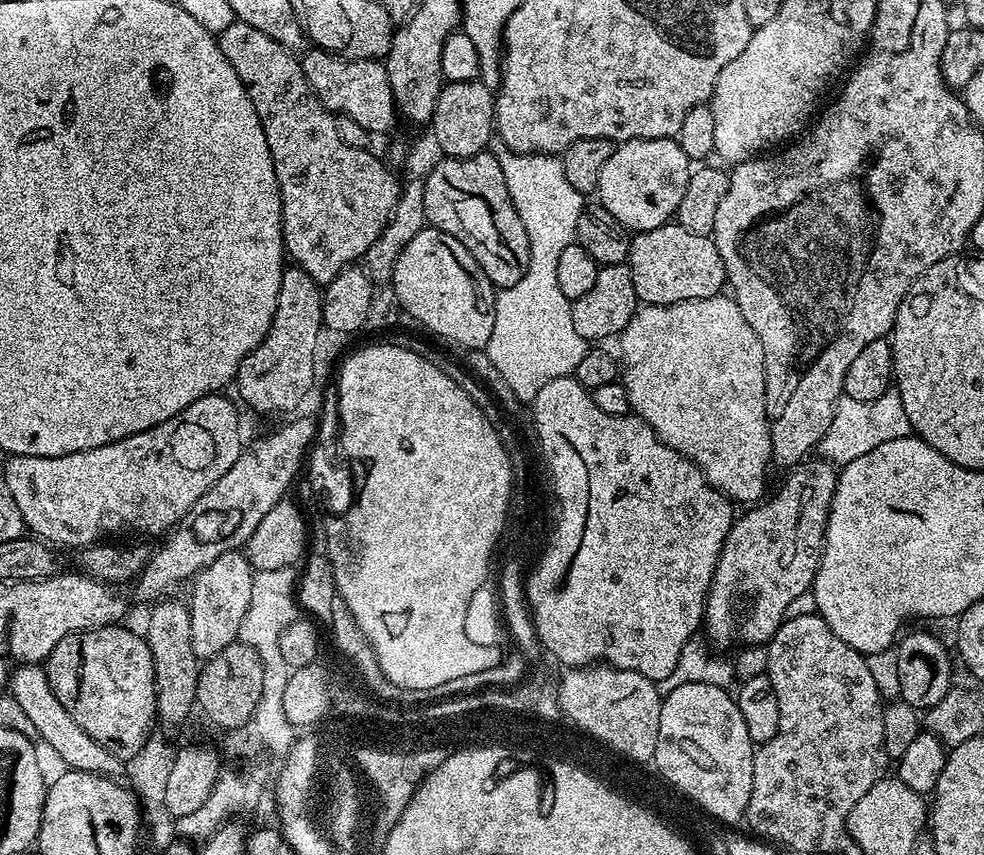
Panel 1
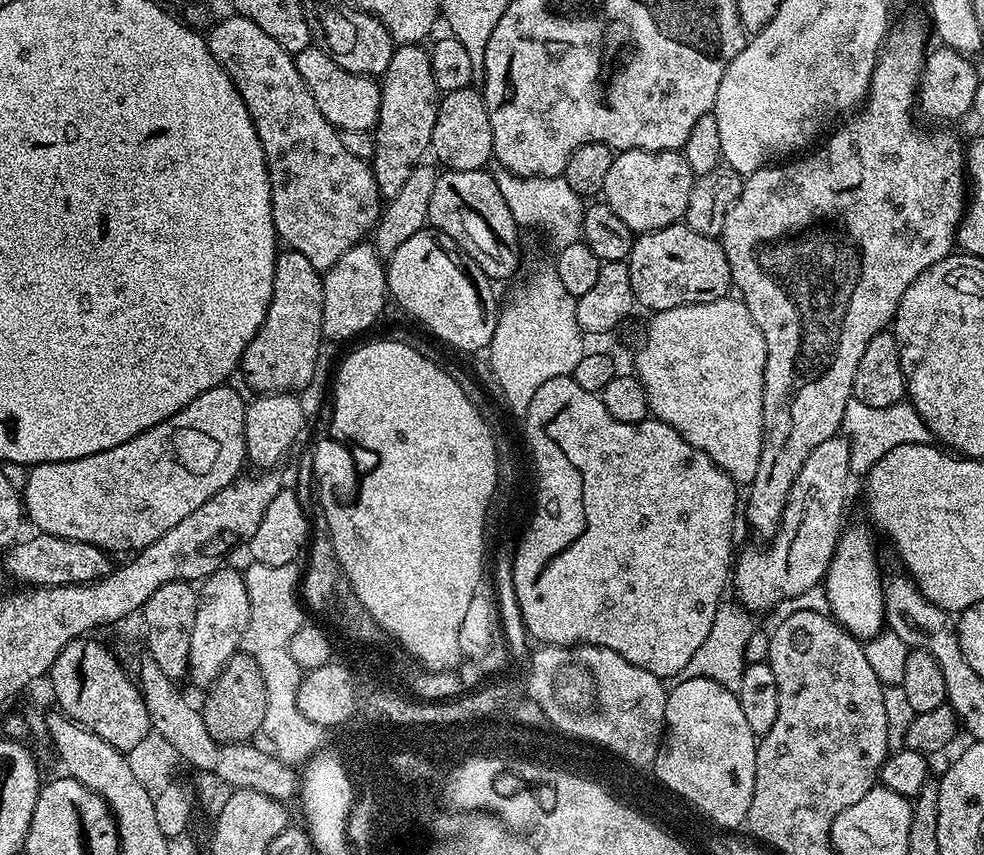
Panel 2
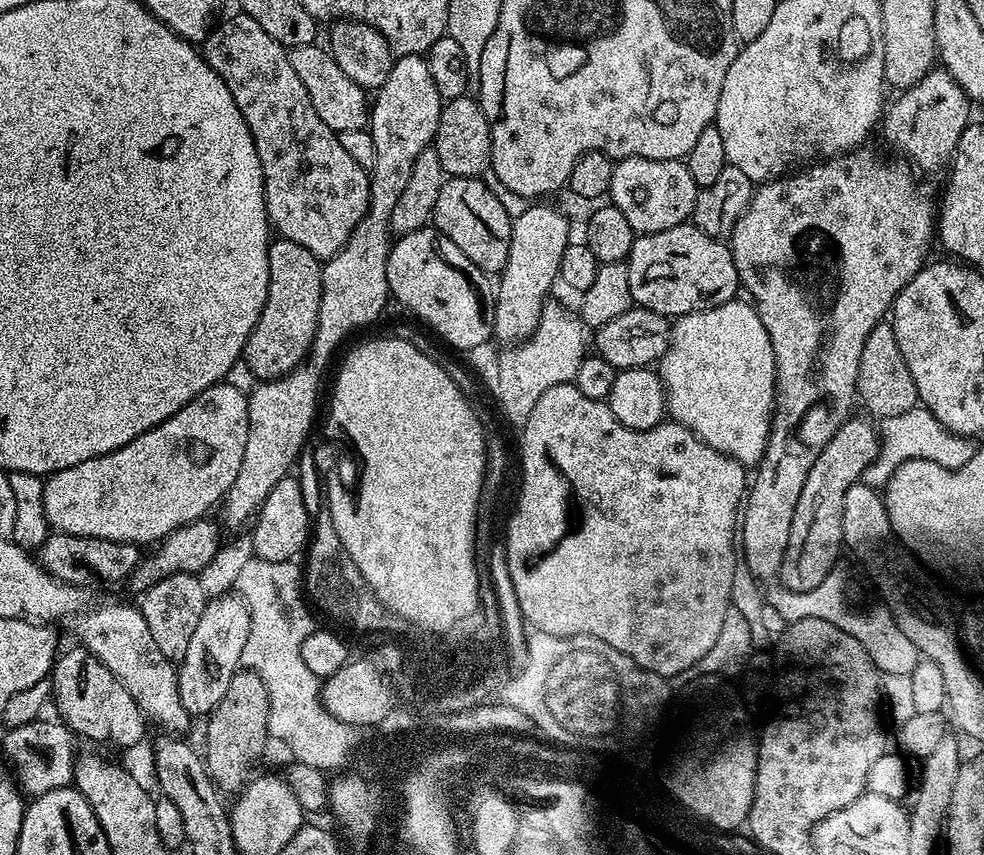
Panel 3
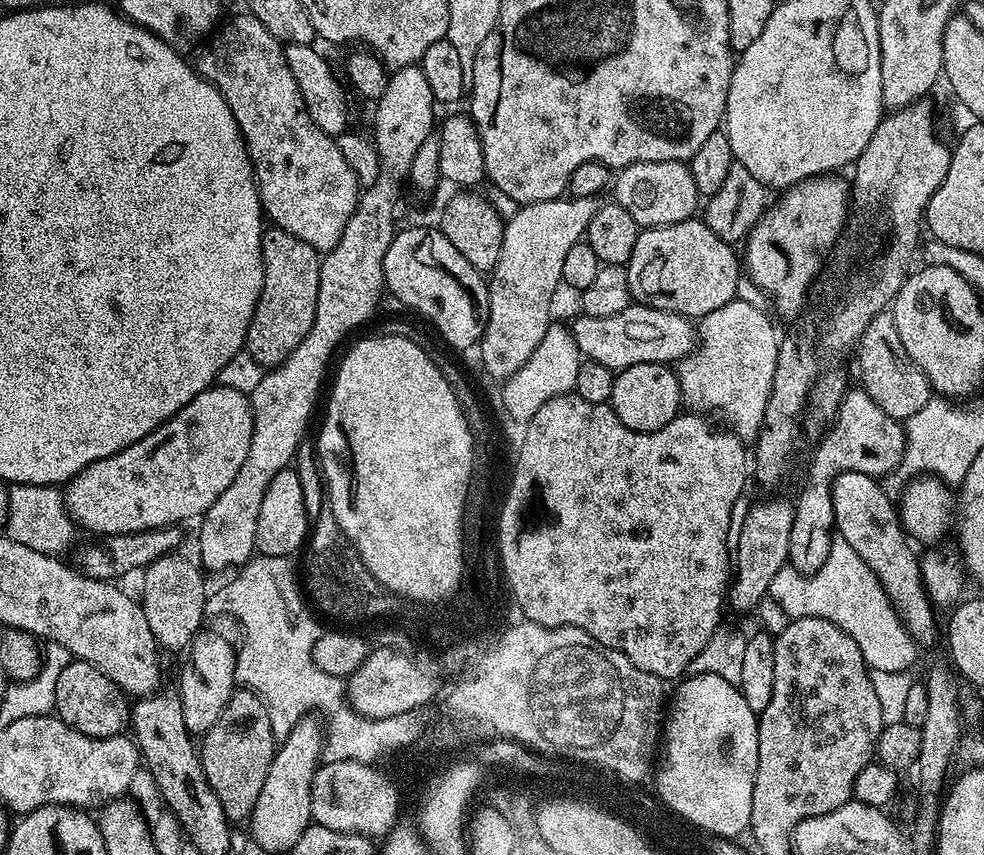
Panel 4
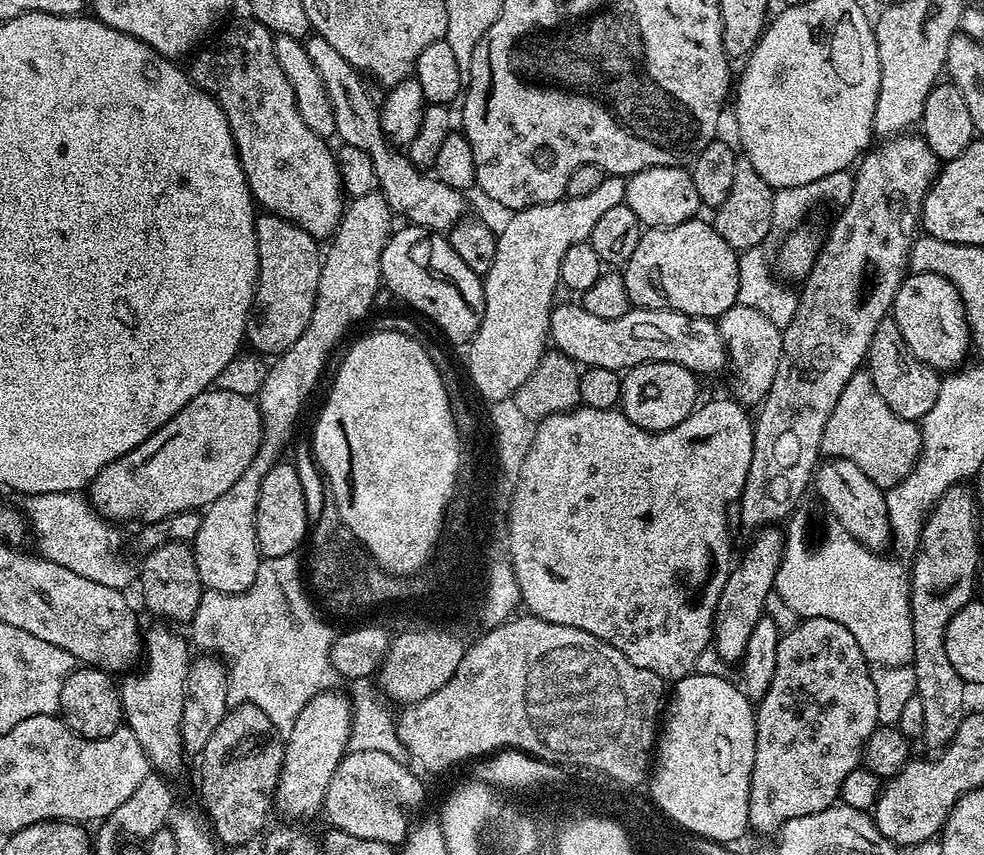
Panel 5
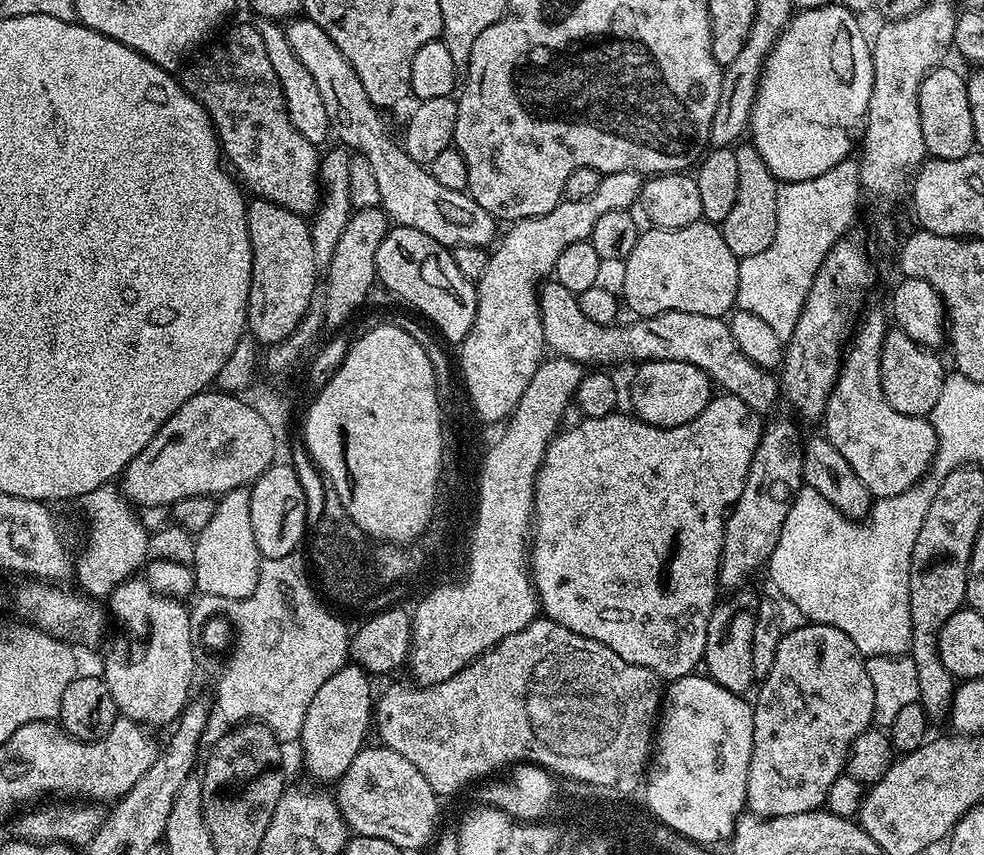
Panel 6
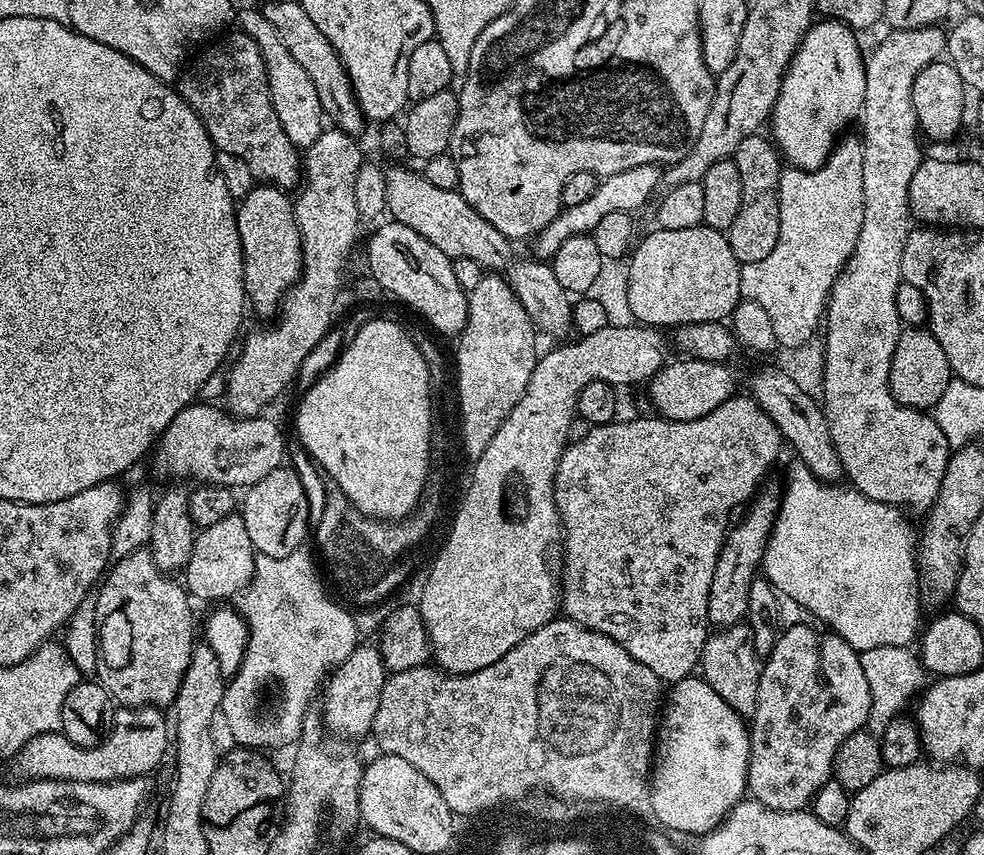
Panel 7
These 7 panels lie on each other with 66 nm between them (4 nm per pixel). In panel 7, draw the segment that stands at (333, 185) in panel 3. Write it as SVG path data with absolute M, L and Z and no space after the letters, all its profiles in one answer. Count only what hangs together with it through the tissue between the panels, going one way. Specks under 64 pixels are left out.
M232 31L209 43L199 53L201 56L196 61L193 59L181 71L178 77L180 97L187 102L190 110L194 110L194 114L210 134L212 147L217 153L224 155L225 152L226 155L241 160L245 170L253 176L253 181L274 184L277 188L285 190L292 190L292 187L295 189L302 180L302 156L292 145L290 138L286 138L286 132L282 130L282 122L278 122L278 114L274 114L274 106L270 102L268 93L266 66L258 50L258 42L254 42L254 38L250 38L244 32Z

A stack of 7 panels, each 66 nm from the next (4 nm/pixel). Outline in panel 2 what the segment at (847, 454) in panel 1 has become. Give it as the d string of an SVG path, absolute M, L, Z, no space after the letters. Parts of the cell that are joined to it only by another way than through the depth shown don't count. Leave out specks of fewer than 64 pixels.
M851 399L846 406L846 412L842 414L840 426L852 449L851 467L855 471L857 468L860 474L867 473L886 453L894 450L894 446L926 444L930 440L928 427L924 425L922 418L916 413L915 406L910 402L875 408Z

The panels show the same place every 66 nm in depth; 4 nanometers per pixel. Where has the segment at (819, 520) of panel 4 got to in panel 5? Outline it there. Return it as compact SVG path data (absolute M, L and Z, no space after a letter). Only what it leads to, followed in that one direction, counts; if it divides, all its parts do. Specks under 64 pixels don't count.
M861 370L855 372L850 382L846 382L842 394L838 394L838 402L834 402L834 410L822 430L820 451L828 458L855 460L866 478L889 489L895 484L901 484L916 468L916 460L920 457L920 426L917 421L898 418L898 414L894 414L890 406L882 402L882 394L874 390L874 382L867 370Z

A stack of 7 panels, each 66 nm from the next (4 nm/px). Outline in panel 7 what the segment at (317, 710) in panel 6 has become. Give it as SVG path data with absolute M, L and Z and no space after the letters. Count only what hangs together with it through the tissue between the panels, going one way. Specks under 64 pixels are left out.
M364 642L357 643L350 658L346 658L346 662L339 664L327 677L326 687L322 692L322 723L337 741L352 742L348 740L360 740L364 735L367 737L371 733L385 679L386 669L379 647L375 643Z

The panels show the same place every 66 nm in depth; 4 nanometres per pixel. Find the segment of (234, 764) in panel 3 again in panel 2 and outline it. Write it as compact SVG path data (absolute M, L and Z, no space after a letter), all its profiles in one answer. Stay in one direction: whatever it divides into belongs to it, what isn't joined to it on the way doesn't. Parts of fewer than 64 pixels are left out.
M241 650L230 658L230 662L226 662L222 674L218 674L216 681L207 689L206 695L208 697L204 700L204 708L202 704L202 715L206 722L206 730L210 730L210 734L220 743L248 742L253 739L252 735L255 732L257 735L263 729L266 718L266 682L262 678L262 670L258 666L258 662L254 662L254 658L247 652Z

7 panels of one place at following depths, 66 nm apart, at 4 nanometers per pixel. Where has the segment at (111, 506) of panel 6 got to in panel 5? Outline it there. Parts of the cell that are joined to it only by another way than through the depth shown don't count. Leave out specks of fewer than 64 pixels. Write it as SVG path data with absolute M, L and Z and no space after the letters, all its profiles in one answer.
M59 491L24 496L21 501L21 512L33 538L36 538L35 549L39 555L111 589L126 588L130 580L130 568L120 556L117 527L103 518L83 493Z

